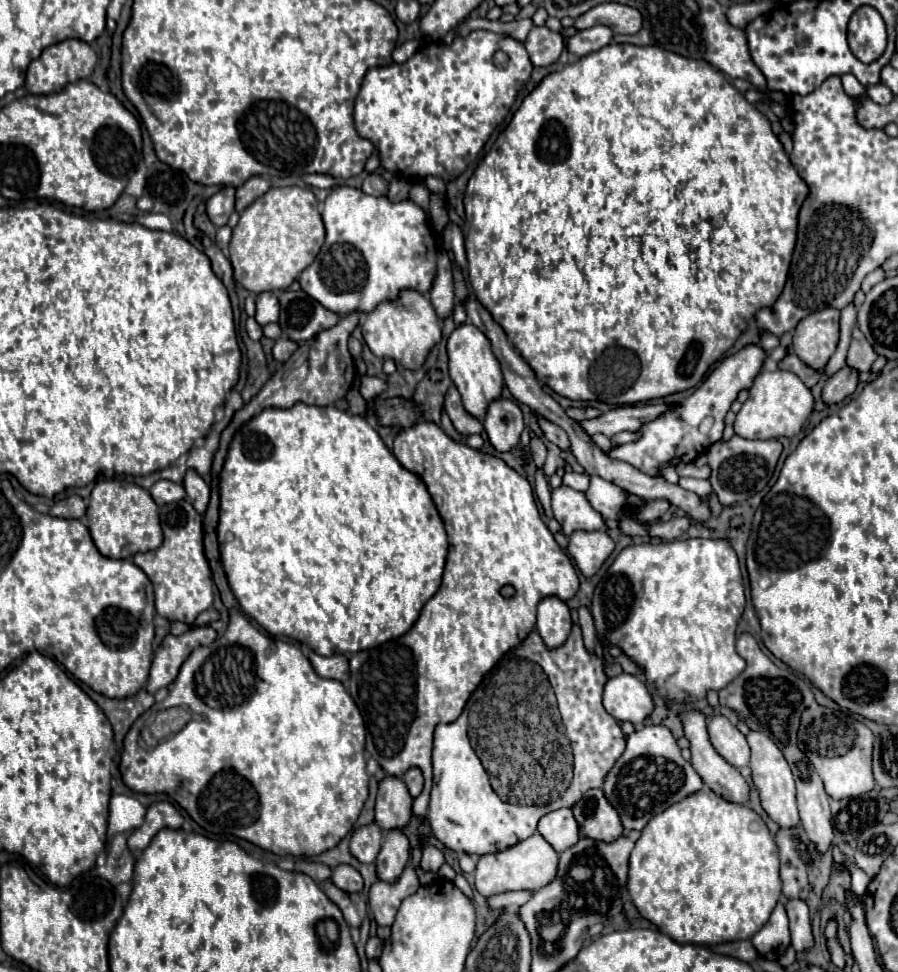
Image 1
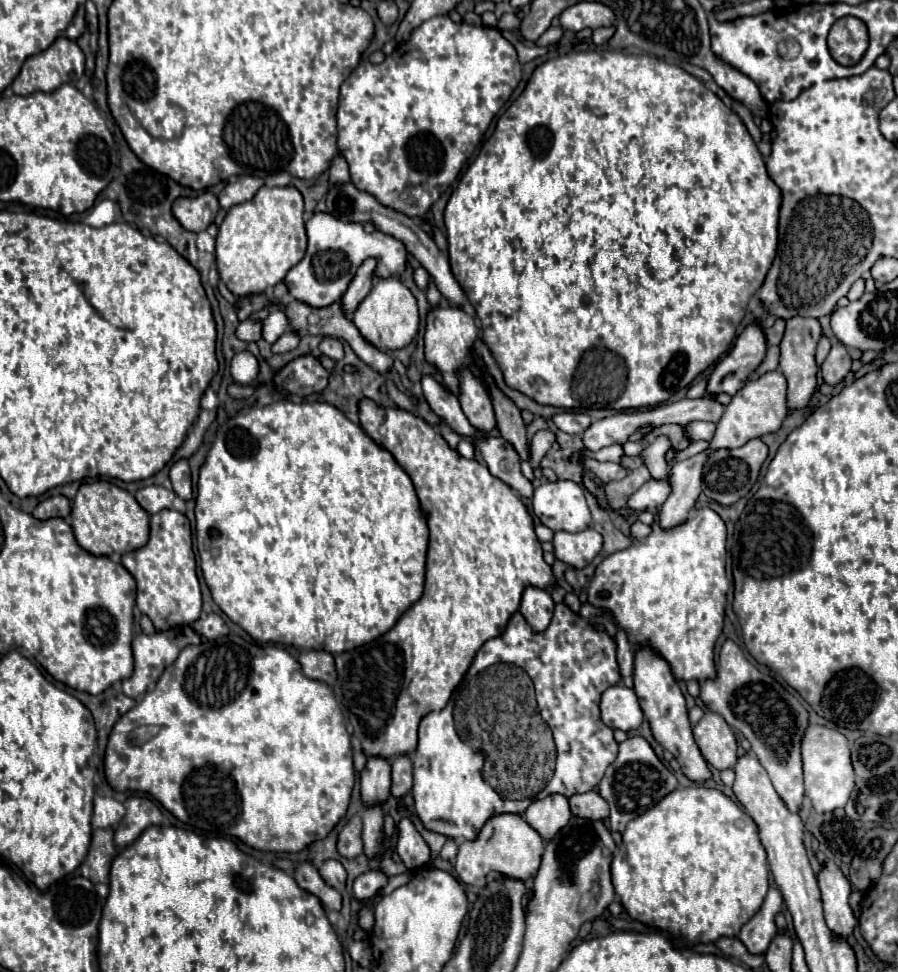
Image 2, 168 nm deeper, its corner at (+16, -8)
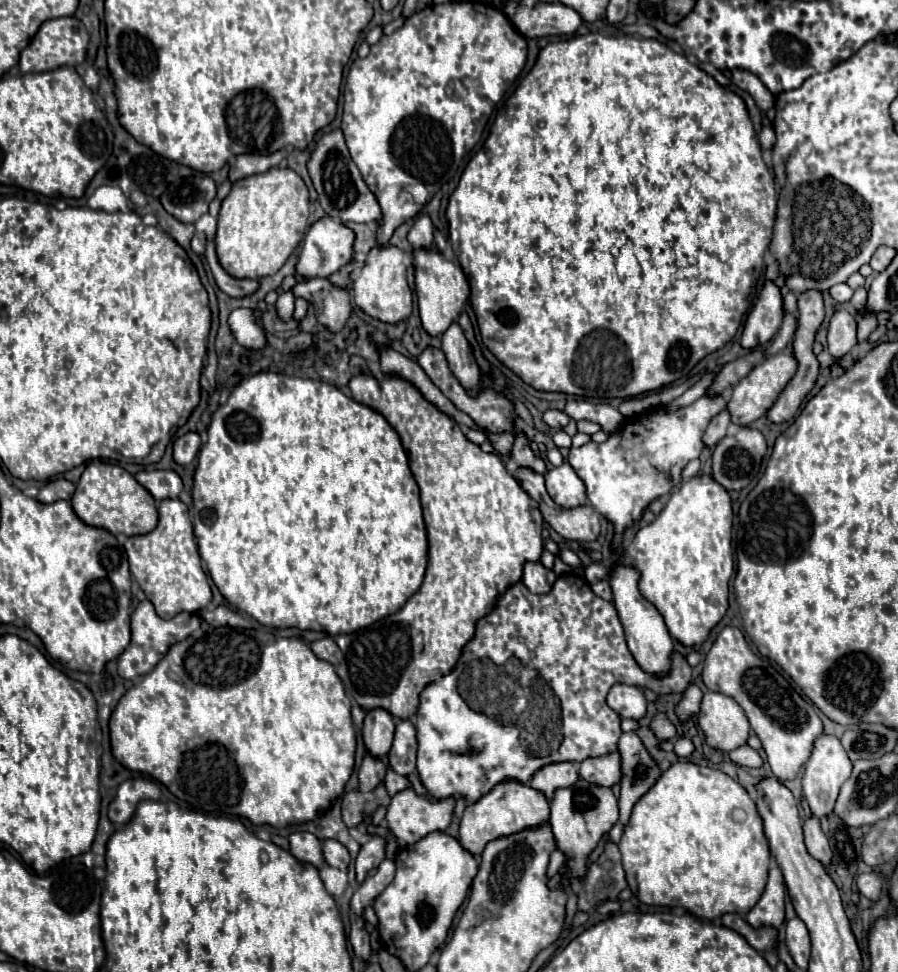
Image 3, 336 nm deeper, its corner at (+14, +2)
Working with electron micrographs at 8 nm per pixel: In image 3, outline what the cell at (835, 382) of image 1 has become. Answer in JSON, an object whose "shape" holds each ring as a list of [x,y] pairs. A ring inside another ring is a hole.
{"shape":[[[840,310],[832,316],[828,328],[828,350],[834,358],[842,358],[856,344],[856,320],[850,312]]]}

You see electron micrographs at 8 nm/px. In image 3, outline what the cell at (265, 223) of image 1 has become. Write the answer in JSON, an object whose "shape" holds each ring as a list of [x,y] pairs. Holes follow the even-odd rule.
{"shape":[[[270,168],[264,174],[254,174],[232,184],[230,194],[222,202],[216,232],[216,252],[222,268],[234,278],[264,278],[276,274],[290,258],[292,250],[302,242],[308,228],[308,188],[304,180],[290,168]]]}

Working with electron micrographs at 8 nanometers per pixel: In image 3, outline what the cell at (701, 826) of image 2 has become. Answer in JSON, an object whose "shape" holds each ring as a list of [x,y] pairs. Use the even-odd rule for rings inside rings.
{"shape":[[[692,762],[670,766],[658,784],[638,800],[618,848],[628,886],[640,902],[648,906],[684,908],[698,920],[712,922],[724,914],[746,914],[760,900],[768,880],[770,850],[754,800],[728,774]]]}

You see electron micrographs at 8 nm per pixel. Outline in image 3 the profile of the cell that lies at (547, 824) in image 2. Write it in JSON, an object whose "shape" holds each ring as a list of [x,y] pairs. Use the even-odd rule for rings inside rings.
{"shape":[[[550,764],[546,768],[540,768],[532,780],[530,788],[536,788],[548,802],[552,802],[554,792],[558,788],[570,788],[578,780],[578,764]]]}

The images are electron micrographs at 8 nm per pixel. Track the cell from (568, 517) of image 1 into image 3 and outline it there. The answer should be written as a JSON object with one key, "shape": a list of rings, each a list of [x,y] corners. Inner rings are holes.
{"shape":[[[568,462],[558,468],[552,468],[550,472],[546,472],[544,478],[550,498],[560,508],[576,508],[586,504],[586,486]]]}

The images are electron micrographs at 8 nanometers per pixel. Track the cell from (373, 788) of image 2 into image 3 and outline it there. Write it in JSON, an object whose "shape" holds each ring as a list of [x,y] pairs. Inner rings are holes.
{"shape":[[[378,710],[378,712],[366,714],[362,734],[364,734],[368,756],[372,756],[374,760],[384,760],[384,756],[392,748],[394,728],[396,728],[396,722],[388,712]]]}

